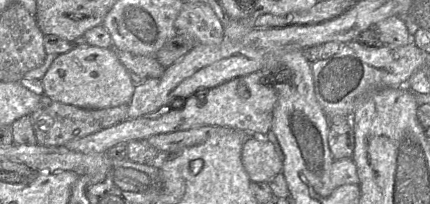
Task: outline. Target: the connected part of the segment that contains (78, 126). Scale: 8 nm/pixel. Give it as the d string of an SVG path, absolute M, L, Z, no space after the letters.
M42 94L41 99L30 115L37 143L44 146L64 146L68 142L94 134L128 119L128 105L111 108L86 109L55 101Z

